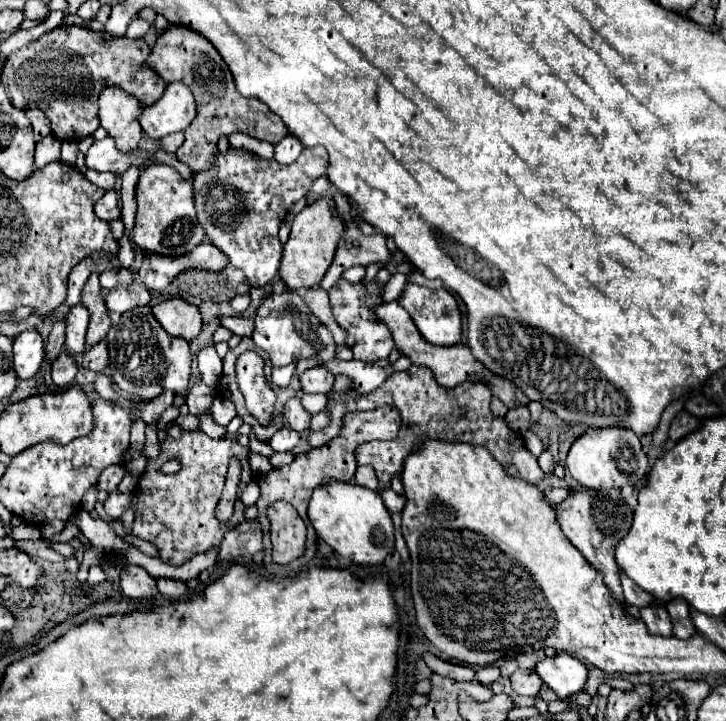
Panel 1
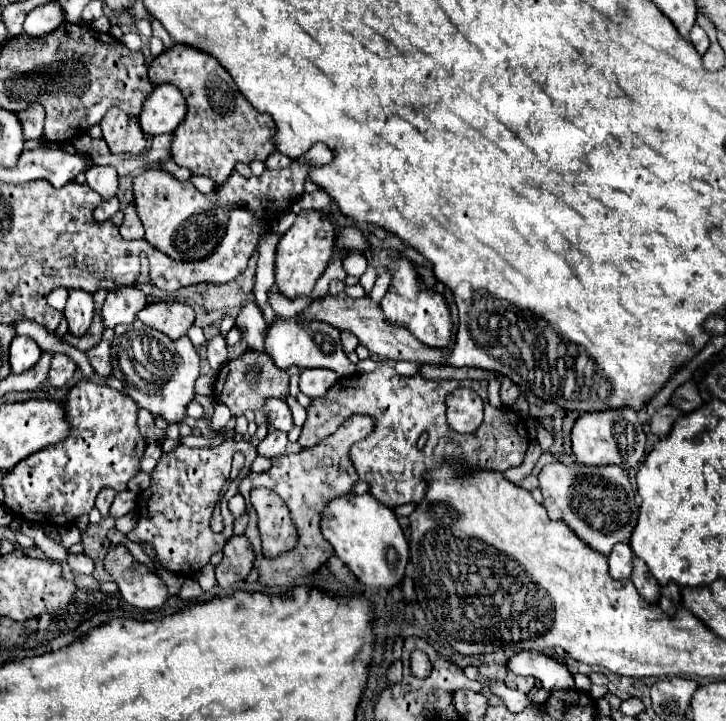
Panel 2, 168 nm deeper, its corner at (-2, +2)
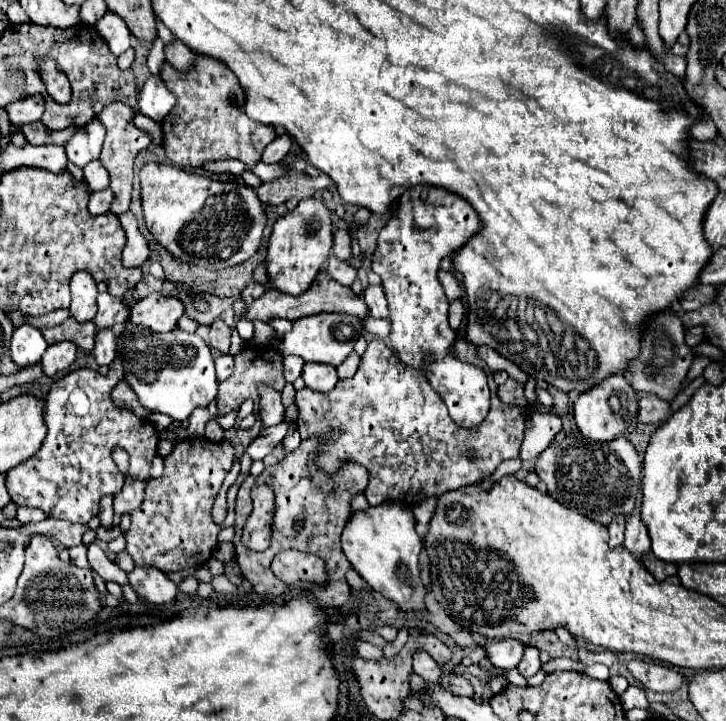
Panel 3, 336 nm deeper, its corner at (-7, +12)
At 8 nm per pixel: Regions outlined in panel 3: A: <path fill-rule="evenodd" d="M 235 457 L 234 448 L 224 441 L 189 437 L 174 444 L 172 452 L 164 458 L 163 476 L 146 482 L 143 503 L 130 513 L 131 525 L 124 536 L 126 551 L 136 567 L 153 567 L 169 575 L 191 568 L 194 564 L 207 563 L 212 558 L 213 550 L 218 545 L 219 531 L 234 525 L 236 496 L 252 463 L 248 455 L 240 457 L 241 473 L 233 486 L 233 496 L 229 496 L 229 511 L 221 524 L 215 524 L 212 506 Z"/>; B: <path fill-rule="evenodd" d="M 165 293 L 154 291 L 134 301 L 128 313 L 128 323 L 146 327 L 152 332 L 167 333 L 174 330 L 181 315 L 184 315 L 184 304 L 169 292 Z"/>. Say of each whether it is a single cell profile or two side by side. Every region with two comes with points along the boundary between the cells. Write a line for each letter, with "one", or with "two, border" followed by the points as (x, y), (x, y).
A: one
B: one

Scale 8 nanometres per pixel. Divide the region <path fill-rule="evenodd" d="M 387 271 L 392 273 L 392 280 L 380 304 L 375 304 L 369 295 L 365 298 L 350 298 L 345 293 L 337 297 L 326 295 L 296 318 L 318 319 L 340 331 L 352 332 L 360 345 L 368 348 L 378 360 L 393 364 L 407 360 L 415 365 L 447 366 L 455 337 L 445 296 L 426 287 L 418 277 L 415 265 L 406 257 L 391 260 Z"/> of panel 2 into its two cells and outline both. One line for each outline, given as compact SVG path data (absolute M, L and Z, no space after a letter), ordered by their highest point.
M406 257L390 261L387 271L392 273L391 284L380 302L386 320L396 325L404 325L411 334L426 346L435 348L451 348L455 344L453 323L445 296L425 286L418 277L415 265Z
M340 293L337 297L326 295L321 300L314 301L309 309L305 310L297 319L318 319L321 322L327 322L335 326L340 331L352 332L357 336L360 345L365 346L371 352L372 356L378 357L378 360L391 361L395 364L400 360L413 362L415 365L430 364L430 366L447 366L447 361L451 356L450 348L435 348L426 346L418 338L411 334L411 330L404 325L396 325L386 320L386 315L373 300L366 295L365 298L350 298L345 293Z

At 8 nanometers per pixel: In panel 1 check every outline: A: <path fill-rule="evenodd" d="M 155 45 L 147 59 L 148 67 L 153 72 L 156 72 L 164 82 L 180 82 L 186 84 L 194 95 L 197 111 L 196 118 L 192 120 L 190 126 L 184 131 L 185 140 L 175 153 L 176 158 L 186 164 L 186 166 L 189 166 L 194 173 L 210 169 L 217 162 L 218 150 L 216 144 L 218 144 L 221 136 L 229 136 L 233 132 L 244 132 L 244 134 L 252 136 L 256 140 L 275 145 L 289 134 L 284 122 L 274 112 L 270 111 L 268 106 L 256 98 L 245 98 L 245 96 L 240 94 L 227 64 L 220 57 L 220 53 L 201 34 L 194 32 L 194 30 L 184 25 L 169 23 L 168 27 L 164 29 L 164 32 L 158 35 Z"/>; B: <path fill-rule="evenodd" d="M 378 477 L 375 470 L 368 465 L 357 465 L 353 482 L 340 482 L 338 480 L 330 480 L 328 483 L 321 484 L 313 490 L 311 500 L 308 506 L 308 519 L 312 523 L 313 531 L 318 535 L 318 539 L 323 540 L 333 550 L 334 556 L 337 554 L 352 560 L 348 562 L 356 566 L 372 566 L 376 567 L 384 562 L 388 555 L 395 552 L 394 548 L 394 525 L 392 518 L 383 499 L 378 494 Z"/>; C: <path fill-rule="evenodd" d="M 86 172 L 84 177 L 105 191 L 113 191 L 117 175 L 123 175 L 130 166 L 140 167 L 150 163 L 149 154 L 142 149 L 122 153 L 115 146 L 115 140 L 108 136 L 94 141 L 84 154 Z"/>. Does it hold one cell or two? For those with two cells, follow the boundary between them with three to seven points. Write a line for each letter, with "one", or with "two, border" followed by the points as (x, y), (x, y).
A: one
B: two, border (352, 482), (364, 485), (376, 491)
C: two, border (88, 169), (93, 168), (103, 172), (111, 171), (116, 175)

